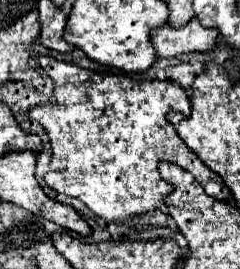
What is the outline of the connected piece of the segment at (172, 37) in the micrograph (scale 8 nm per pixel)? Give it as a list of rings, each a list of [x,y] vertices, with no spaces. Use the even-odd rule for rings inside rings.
[[[192,19],[182,29],[172,29],[168,25],[152,31],[152,45],[158,53],[158,57],[178,57],[182,53],[194,53],[194,51],[210,51],[216,45],[216,29],[202,27],[196,19]]]

